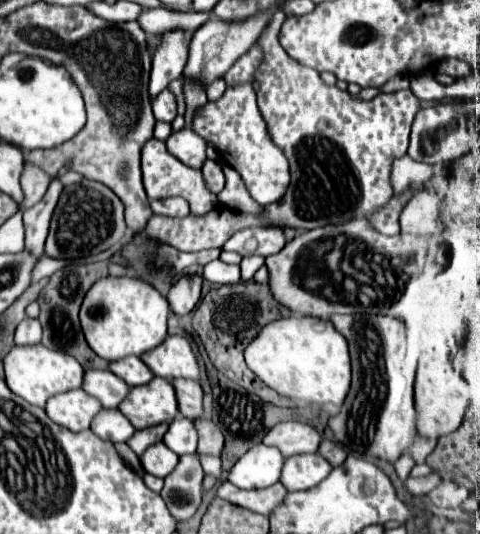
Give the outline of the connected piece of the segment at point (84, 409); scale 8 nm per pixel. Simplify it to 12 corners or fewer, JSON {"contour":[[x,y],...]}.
{"contour":[[84,389],[54,395],[46,415],[74,433],[90,429],[102,403]]}

